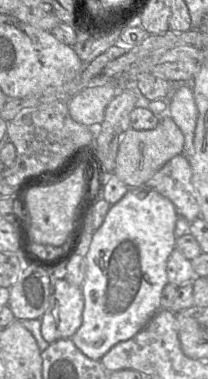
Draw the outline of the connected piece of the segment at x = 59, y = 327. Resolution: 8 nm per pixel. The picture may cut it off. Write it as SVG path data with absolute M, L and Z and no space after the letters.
M65 278L58 280L50 302L41 317L41 334L49 344L69 339L83 321L84 298L81 287L70 284Z

